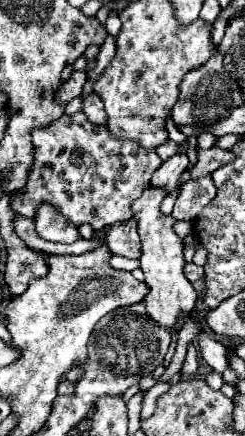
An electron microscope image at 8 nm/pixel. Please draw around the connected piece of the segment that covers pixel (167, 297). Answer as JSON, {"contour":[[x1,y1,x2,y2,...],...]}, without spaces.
{"contour":[[146,187,142,197,138,197,132,203,134,219,140,223,140,239,142,239,142,257,140,257,140,269,144,271,146,285,148,285,148,295,144,297,148,315,166,327,168,331,174,331,174,323,180,313,190,313,194,307,198,293,192,287,192,283,184,275,184,245,182,239,174,233,174,223,176,219,172,215,164,215,160,211,160,203,166,197,164,189,158,187]]}

